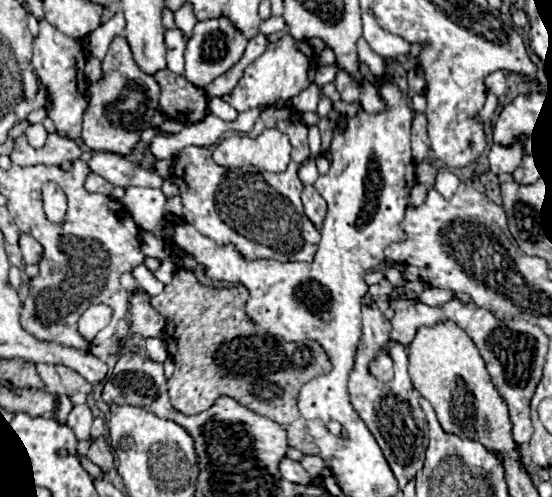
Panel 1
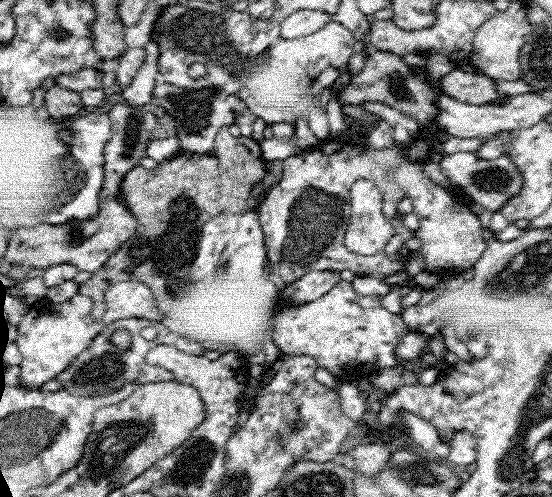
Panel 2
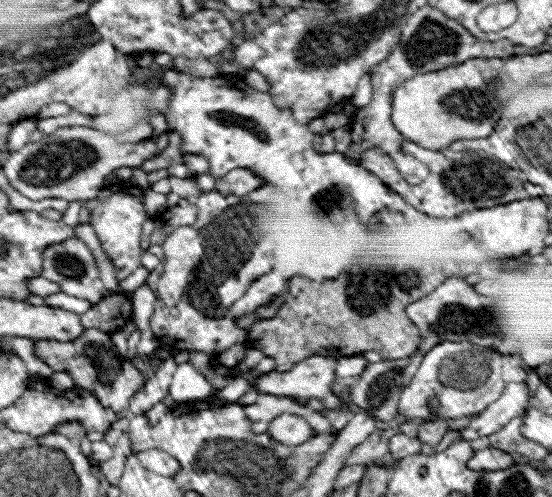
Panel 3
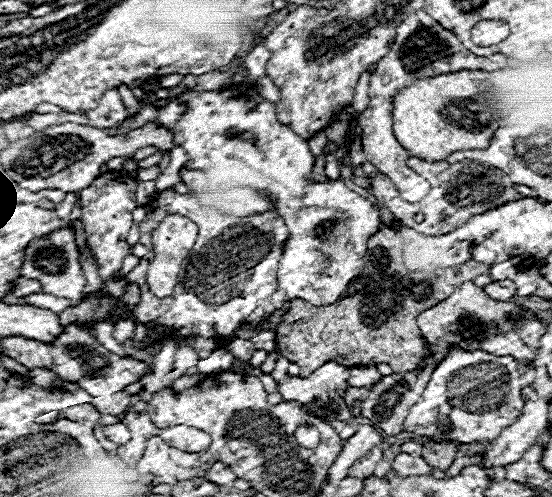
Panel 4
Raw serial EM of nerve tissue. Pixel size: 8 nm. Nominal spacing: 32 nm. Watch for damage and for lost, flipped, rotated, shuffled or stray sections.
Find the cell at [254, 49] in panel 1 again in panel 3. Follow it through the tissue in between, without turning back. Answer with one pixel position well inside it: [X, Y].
[85, 232]

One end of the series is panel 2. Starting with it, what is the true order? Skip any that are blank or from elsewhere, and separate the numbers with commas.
2, 4, 3, 1

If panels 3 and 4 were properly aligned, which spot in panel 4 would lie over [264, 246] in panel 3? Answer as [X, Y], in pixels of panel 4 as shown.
[265, 267]

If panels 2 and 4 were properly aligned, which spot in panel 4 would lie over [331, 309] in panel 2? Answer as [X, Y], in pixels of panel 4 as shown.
[237, 166]

